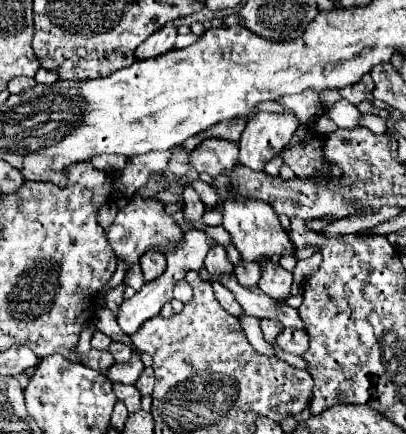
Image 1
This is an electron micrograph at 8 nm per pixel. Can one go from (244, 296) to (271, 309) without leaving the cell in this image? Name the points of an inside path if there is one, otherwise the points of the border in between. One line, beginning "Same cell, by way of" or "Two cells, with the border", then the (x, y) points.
Same cell, by way of (258, 300)

